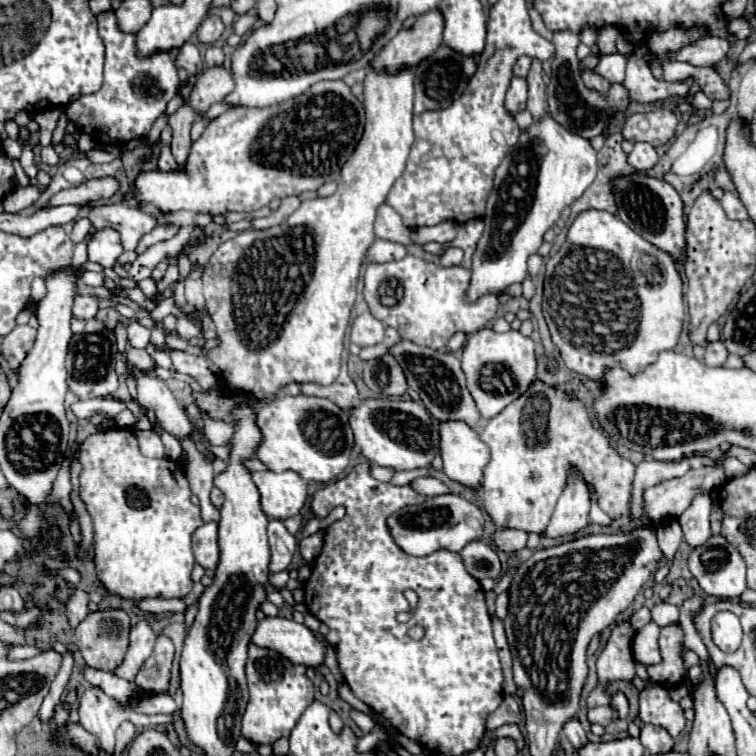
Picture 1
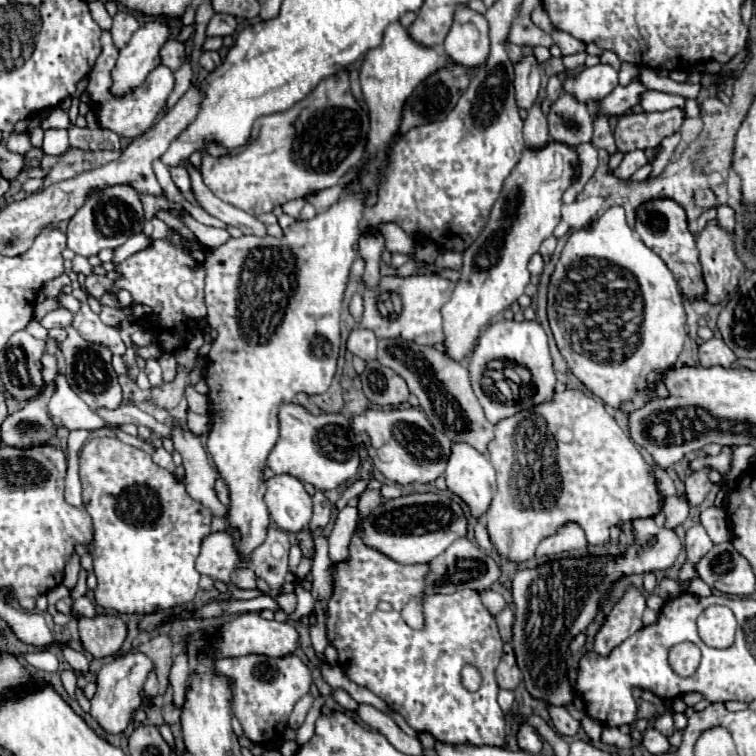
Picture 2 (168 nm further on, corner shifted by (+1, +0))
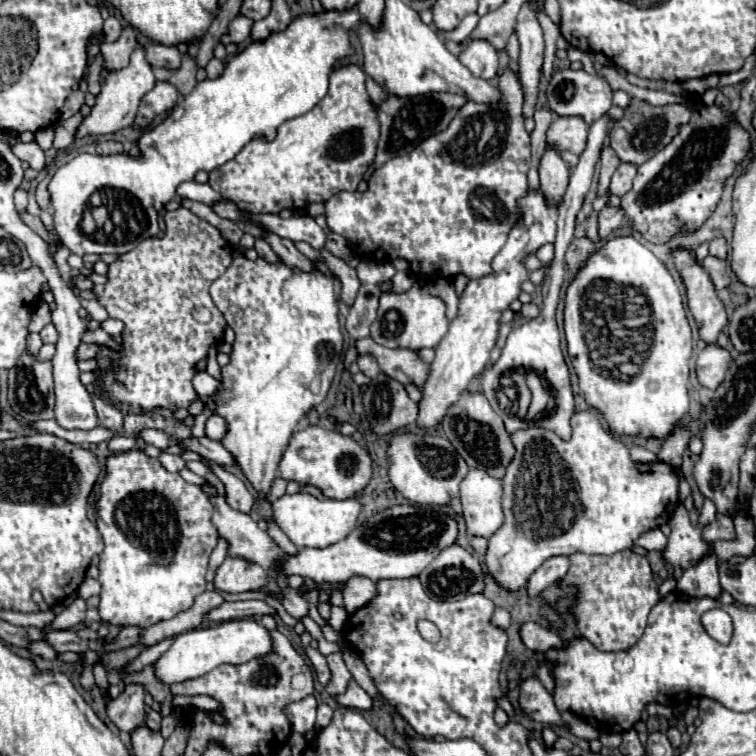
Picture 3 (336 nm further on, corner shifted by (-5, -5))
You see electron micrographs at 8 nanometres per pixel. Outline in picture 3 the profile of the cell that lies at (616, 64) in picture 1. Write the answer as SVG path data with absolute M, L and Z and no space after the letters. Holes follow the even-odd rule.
M558 70L548 84L550 110L560 116L582 116L588 124L592 124L612 108L612 94L614 90L602 76L586 74L584 70Z

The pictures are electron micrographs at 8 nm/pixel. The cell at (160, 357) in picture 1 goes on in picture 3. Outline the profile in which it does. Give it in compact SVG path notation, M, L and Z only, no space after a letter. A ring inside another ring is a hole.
M212 414L206 420L206 436L212 438L212 440L222 440L224 434L226 434L226 422L224 422L224 418L218 416L218 414Z

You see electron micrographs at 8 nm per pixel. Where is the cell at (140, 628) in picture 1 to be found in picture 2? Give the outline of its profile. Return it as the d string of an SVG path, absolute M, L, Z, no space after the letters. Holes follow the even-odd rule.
M132 653L124 657L116 657L112 663L104 665L98 673L98 689L96 695L92 697L92 709L90 715L108 731L108 733L122 733L130 719L132 713L142 705L142 687L152 671L152 661L144 653Z

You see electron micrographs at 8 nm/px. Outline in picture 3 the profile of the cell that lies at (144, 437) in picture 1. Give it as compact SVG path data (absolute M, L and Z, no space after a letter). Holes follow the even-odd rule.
M162 452L162 454L158 456L158 460L160 460L160 464L162 464L168 472L180 472L180 470L184 468L184 460L182 460L180 456L172 456L172 454Z

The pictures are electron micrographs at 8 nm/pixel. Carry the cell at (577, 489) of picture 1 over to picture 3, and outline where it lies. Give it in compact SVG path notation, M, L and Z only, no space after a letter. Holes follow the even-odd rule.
M552 556L548 558L528 580L528 592L530 596L538 596L548 584L560 580L568 572L570 558L568 556Z

